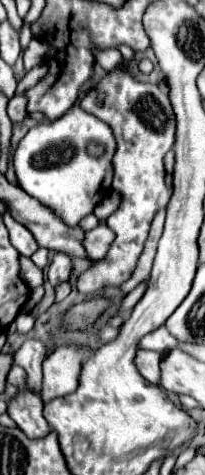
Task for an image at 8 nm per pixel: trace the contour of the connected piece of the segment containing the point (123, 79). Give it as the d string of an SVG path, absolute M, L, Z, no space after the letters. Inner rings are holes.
M125 63L109 71L89 93L85 93L85 97L81 97L79 103L85 111L93 113L113 129L117 139L117 151L113 157L113 189L123 197L119 209L107 219L107 225L117 235L107 257L93 263L93 267L77 279L77 289L83 295L95 295L105 285L121 285L129 279L143 251L153 215L169 203L171 191L165 187L165 169L161 167L163 155L173 145L175 117L167 93L153 83L135 81Z

